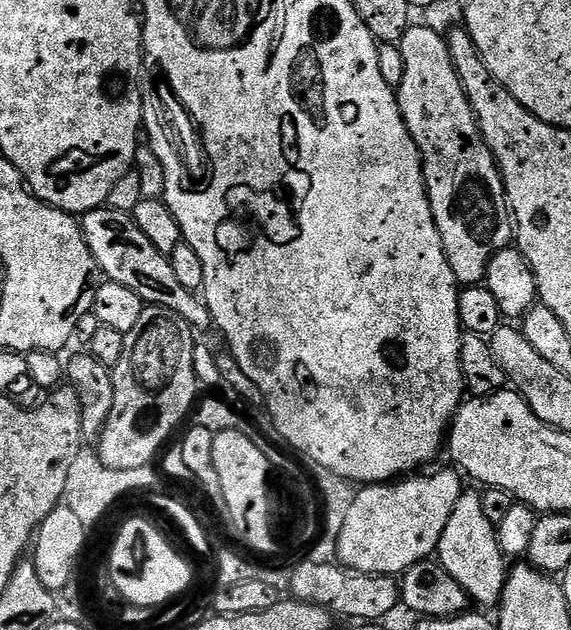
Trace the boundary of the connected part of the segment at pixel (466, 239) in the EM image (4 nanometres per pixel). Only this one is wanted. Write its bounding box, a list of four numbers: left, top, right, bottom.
[398,23,514,286]

